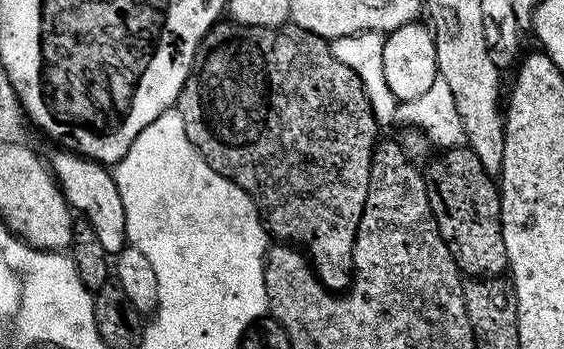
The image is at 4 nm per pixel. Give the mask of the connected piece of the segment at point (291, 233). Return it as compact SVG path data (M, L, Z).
M218 21L203 37L197 46L197 56L193 62L191 73L183 85L175 109L183 117L183 125L191 145L223 177L227 177L239 189L243 189L255 200L260 208L261 222L265 230L274 240L296 245L304 250L317 280L334 293L341 293L348 288L353 273L353 246L359 229L359 221L363 217L363 209L369 192L369 178L373 164L373 152L379 142L379 128L371 113L371 101L367 101L367 93L363 89L363 81L355 77L355 73L329 48L330 40L319 37L302 27L284 25L280 27L249 27L234 21Z

